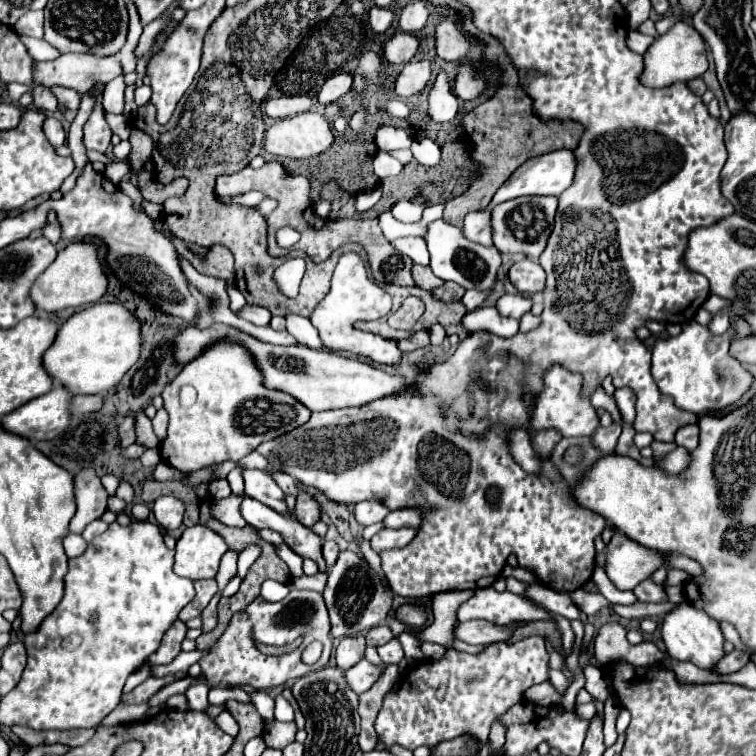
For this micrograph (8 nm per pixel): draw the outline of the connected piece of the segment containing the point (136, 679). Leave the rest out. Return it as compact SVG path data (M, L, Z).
M143 665L141 669L137 669L129 679L127 679L127 683L125 683L125 689L123 689L123 693L129 693L129 691L133 691L139 683L143 683L145 679L149 679L151 677L151 673L149 673L149 665Z

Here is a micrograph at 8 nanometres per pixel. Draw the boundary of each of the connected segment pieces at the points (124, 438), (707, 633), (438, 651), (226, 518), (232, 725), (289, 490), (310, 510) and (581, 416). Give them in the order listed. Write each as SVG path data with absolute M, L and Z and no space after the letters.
M123 417L123 421L117 427L119 431L119 439L121 439L121 447L127 447L135 441L135 419L133 417Z
M681 601L673 611L669 611L663 617L661 635L663 635L663 643L667 647L667 653L671 657L675 657L679 661L691 661L693 665L699 665L701 669L711 669L723 657L725 639L719 629L719 621L715 621L703 609L697 609L687 601Z
M423 643L423 645L421 645L421 651L423 651L423 655L425 655L427 659L441 659L447 649L441 647L441 645L437 645L437 643Z
M229 495L227 499L213 499L211 515L229 527L245 527L245 521L239 513L239 501L243 501L243 497L237 495Z
M223 709L217 717L215 717L215 723L225 731L225 733L229 733L229 735L233 735L233 737L237 737L237 731L239 731L239 725L237 725L237 721L233 719L233 715L227 711L227 709Z
M273 473L273 477L275 477L275 481L281 485L281 489L285 491L285 495L297 497L299 487L295 485L295 479L293 479L293 477L287 477L287 475L283 475L283 473Z
M301 491L299 497L297 497L297 505L295 505L295 509L297 509L297 521L299 521L301 525L305 525L305 527L313 527L313 523L319 521L319 513L321 513L321 509L319 509L319 503L313 499L313 495Z
M555 365L545 375L543 393L535 399L535 409L531 415L531 425L535 429L559 429L563 437L587 437L600 425L595 409L591 407L589 399L579 395L581 377L577 373L567 373L567 369Z

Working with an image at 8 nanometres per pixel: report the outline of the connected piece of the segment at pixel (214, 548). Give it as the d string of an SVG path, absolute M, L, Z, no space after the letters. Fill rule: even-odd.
M205 525L189 527L177 541L173 571L191 581L213 579L225 551L227 545L215 531Z

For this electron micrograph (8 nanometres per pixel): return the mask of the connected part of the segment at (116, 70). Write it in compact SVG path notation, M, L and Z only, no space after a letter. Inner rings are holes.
M65 53L53 61L33 61L33 81L37 85L63 85L81 95L91 87L95 77L105 85L119 75L123 75L123 69L115 55L93 57L89 53Z

